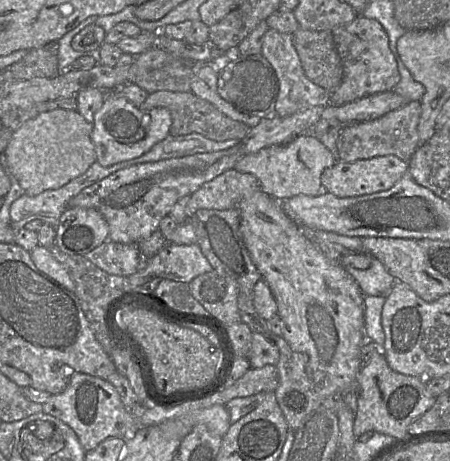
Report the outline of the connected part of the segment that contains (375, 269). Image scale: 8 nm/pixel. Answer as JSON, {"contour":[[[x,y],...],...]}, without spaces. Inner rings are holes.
{"contour":[[[372,257],[372,263],[367,269],[356,269],[352,266],[345,266],[345,269],[365,296],[386,296],[396,282],[382,262],[375,257]]]}

